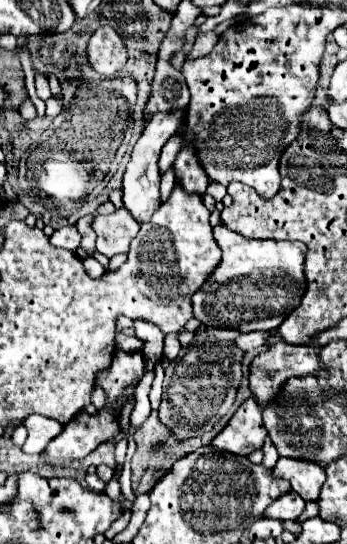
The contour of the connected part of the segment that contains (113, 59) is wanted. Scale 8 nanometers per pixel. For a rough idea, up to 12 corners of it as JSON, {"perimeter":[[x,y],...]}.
{"perimeter":[[102,26],[90,38],[96,72],[116,78],[128,60],[118,32]]}

